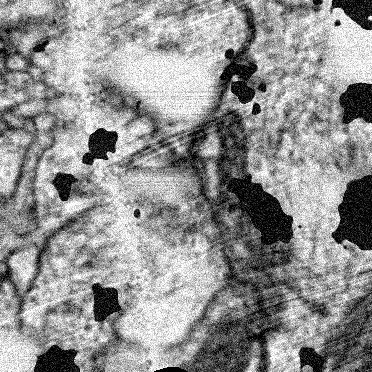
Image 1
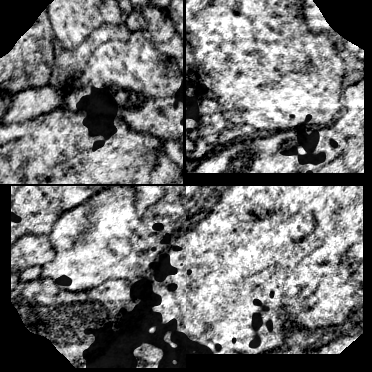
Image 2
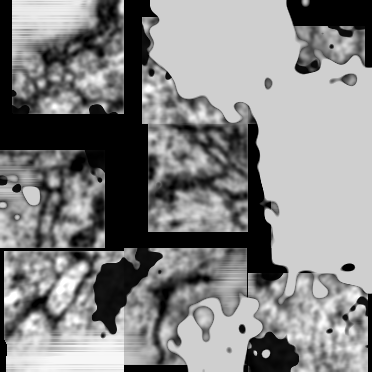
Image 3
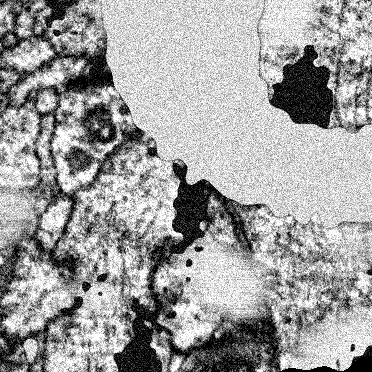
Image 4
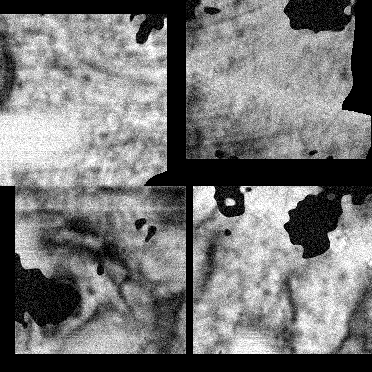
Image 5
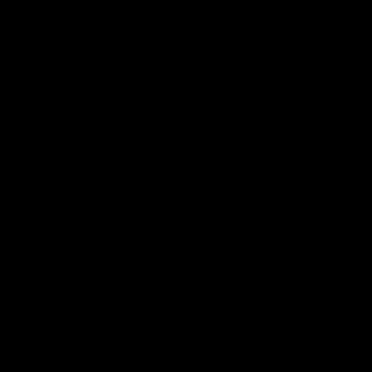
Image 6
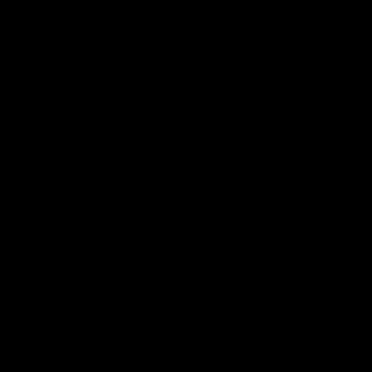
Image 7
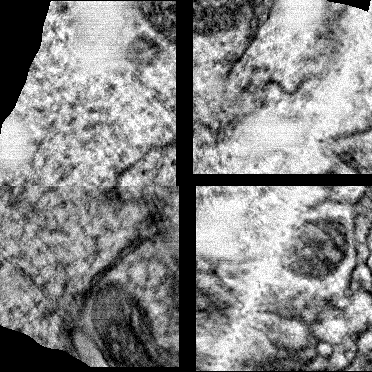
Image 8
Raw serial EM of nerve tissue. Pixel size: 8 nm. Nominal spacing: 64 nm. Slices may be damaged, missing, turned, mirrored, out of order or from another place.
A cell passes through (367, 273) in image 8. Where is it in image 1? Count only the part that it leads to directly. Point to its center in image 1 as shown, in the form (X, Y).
(46, 121)

